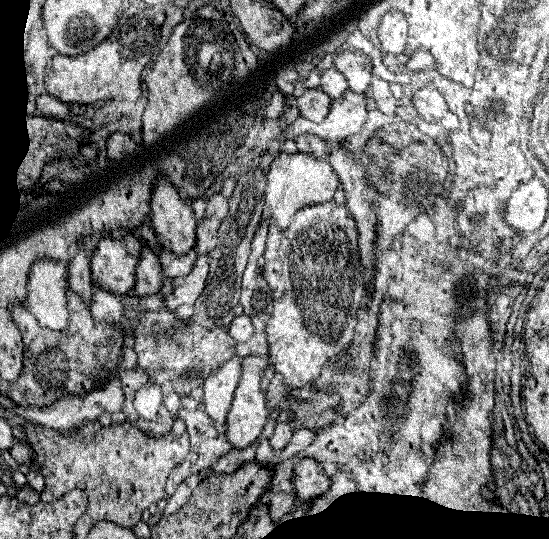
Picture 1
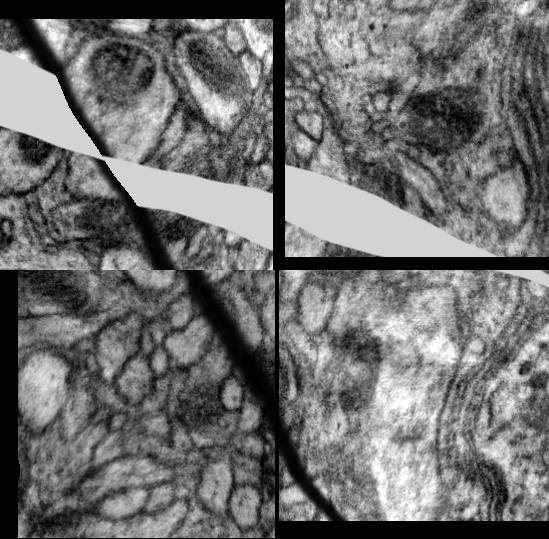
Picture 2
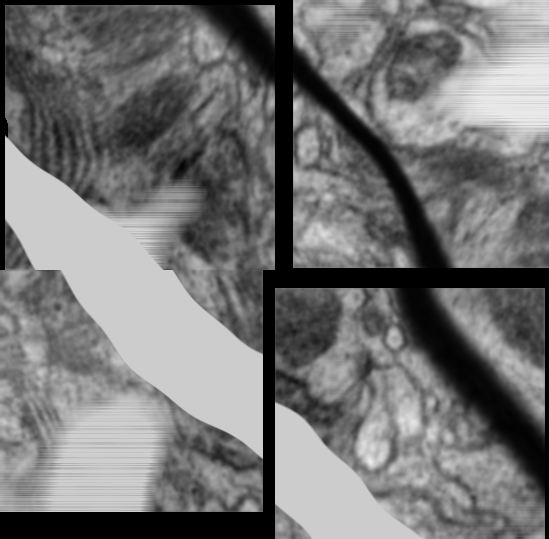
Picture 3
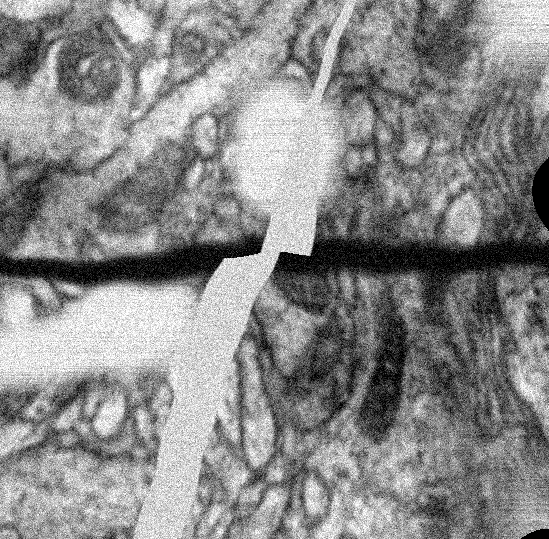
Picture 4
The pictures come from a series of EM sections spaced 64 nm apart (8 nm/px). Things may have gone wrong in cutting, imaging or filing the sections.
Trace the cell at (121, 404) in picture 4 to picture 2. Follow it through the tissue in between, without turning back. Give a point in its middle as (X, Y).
(125, 504)

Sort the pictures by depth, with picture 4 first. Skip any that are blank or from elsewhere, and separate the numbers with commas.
4, 1, 3, 2

